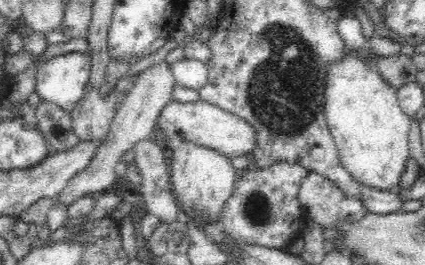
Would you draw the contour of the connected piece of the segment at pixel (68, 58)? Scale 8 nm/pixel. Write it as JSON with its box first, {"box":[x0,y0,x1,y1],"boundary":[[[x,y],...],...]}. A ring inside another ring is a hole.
{"box":[36,52,90,113],"boundary":[[[67,52],[44,62],[36,74],[36,91],[42,100],[71,113],[90,77],[90,52]]]}

